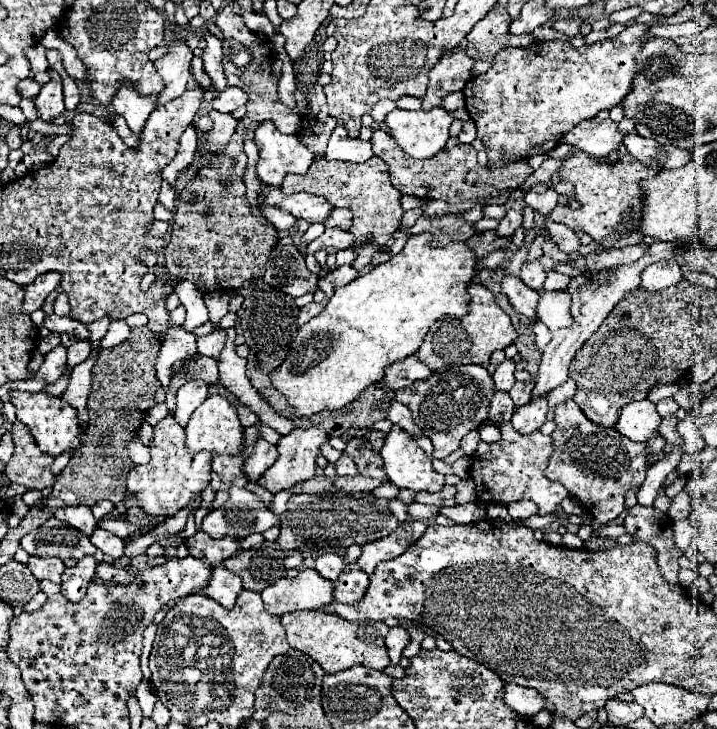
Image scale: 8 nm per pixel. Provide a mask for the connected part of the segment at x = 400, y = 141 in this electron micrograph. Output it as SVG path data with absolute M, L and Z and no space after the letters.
M433 107L429 111L403 111L403 109L393 109L391 113L387 113L385 117L385 125L391 131L393 139L397 141L397 145L401 145L401 149L407 151L407 155L411 155L413 159L429 159L433 155L437 155L441 149L445 149L445 143L449 139L449 125L453 123L453 117L467 121L467 111L465 109L457 109L455 113L449 113L441 107Z

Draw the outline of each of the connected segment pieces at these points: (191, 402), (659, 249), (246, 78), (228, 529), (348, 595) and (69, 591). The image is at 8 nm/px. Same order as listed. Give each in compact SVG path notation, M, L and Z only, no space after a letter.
M187 381L183 387L179 387L175 419L181 427L185 427L191 413L207 399L207 395L209 395L209 385L203 381Z
M658 242L649 245L645 249L645 255L641 259L637 259L635 263L629 265L617 265L611 269L603 269L597 273L587 273L587 275L577 275L569 279L567 291L573 299L571 303L571 311L573 311L573 323L565 329L553 331L553 339L549 341L549 345L543 351L543 359L539 365L539 373L537 373L537 381L535 381L535 389L531 399L535 397L543 397L549 391L553 391L555 387L559 387L561 383L565 383L567 371L569 371L569 363L573 359L573 355L577 353L577 349L597 331L597 327L603 323L603 319L609 315L609 311L613 309L613 305L617 305L627 293L635 291L639 287L639 273L647 267L647 263L657 263L657 261L669 261L673 259L675 243Z
M229 1L215 17L215 25L223 31L223 47L225 47L225 59L223 59L223 67L225 67L225 77L229 85L237 85L243 91L247 91L249 101L247 101L247 117L251 121L273 121L275 127L285 133L285 135L295 135L299 125L301 125L301 117L299 113L295 113L293 109L285 107L279 97L277 97L277 79L273 79L271 75L271 61L273 61L273 53L271 53L271 45L267 41L263 41L261 37L257 37L255 33L251 33L241 15L237 15L233 11L235 3Z
M231 487L229 507L211 511L201 521L201 531L211 535L213 539L221 539L221 535L233 535L243 539L251 533L263 533L275 523L279 523L277 517L255 493L241 487Z
M353 567L341 573L341 579L335 581L335 601L345 605L355 605L365 597L365 591L369 587L369 575L365 575L361 569Z
M85 557L79 559L75 567L65 569L61 579L61 593L65 595L65 599L79 601L81 597L85 597L87 585L95 579L95 565L95 557Z

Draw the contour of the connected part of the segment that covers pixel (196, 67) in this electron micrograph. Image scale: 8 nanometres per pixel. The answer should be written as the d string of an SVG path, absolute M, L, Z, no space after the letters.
M193 57L192 62L192 72L195 81L201 83L201 87L205 87L207 91L213 91L213 85L211 85L211 79L205 75L205 70L203 68L203 61L201 57Z

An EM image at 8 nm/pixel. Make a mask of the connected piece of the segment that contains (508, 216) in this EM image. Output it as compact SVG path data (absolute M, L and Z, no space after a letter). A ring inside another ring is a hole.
M517 189L517 191L513 191L513 193L509 195L509 201L505 203L507 213L505 213L505 217L499 221L499 227L495 229L495 233L497 233L499 237L511 237L511 235L521 227L521 221L523 221L521 209L523 209L523 207L525 207L523 193L521 193L521 189ZM515 201L519 201L519 209L515 209Z

